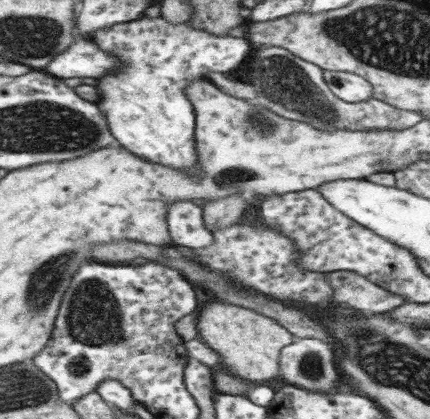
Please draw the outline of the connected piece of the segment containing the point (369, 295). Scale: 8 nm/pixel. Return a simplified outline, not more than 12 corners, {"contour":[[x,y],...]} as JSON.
{"contour":[[335,271],[332,300],[361,312],[409,303],[356,272]]}

